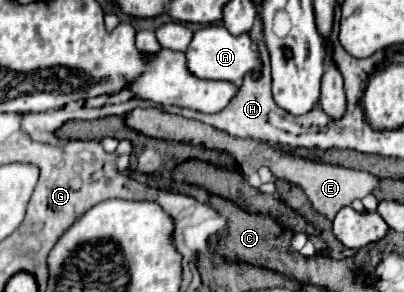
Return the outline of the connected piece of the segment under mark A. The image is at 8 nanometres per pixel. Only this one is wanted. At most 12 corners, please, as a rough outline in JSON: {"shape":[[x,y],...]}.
{"shape":[[222,25],[194,33],[188,69],[200,79],[260,79],[248,33]]}

